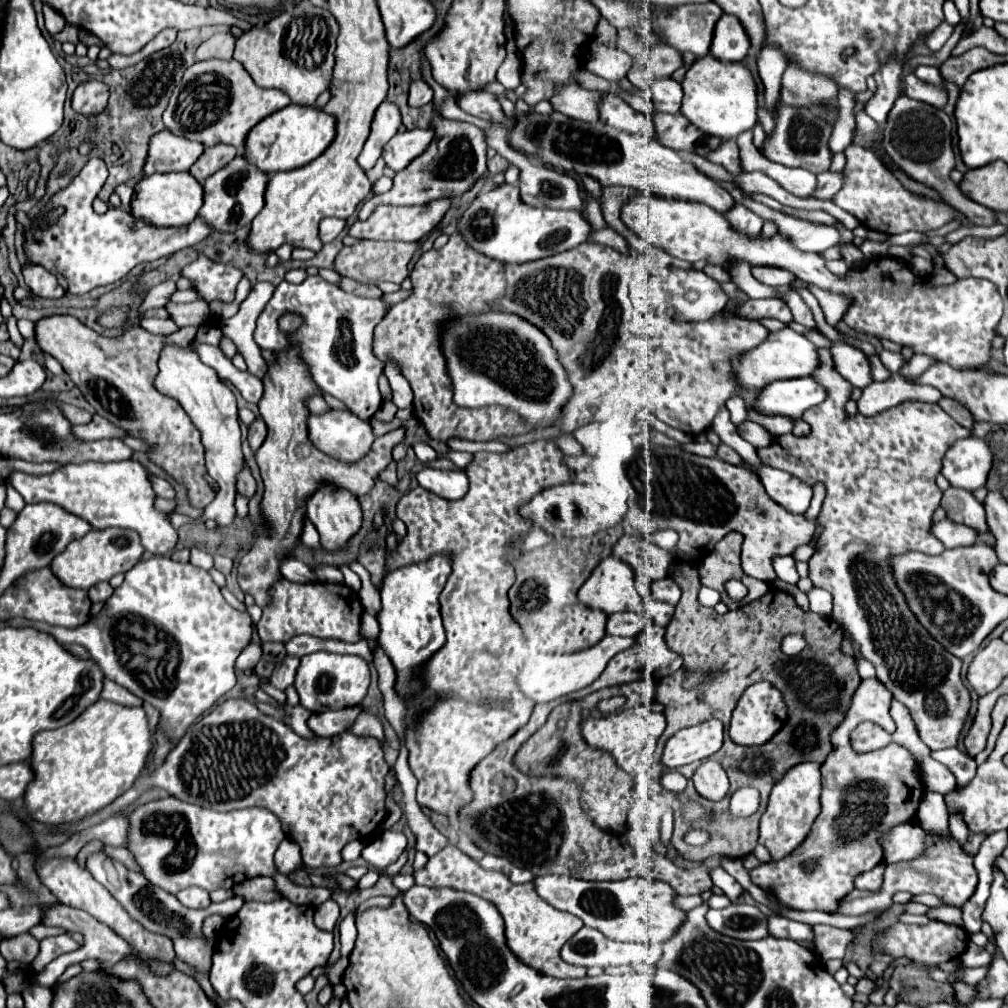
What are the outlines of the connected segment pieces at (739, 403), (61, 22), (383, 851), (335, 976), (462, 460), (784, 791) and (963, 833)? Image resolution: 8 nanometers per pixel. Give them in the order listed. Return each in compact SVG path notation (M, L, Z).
M734 396L734 398L730 398L730 400L726 402L726 406L728 406L730 414L732 414L730 420L732 420L736 426L740 426L742 420L746 420L746 404L744 404L742 396Z
M44 4L44 20L46 20L46 30L48 30L50 34L56 34L56 32L60 32L60 30L66 26L64 16L62 16L58 10L50 8L48 4Z
M386 830L386 832L382 832L382 836L378 836L376 840L372 840L370 844L364 846L362 858L370 866L382 870L398 860L398 856L405 851L407 844L407 838L402 832Z
M340 957L330 967L316 967L316 970L312 970L312 976L320 976L320 974L324 974L324 972L326 972L326 976L328 976L329 983L332 985L337 985L342 982L342 979L348 966L349 958Z
M449 450L445 454L438 453L438 459L440 458L447 458L451 460L457 468L465 470L466 466L470 464L474 456L473 454L467 452Z
M802 762L790 772L784 774L784 778L772 788L768 808L762 814L760 820L760 844L764 844L772 858L784 858L788 856L810 832L812 822L820 814L820 764L816 762Z
M960 814L950 816L950 832L952 832L954 840L956 840L960 846L966 844L966 840L968 840L968 828L966 828L966 824L964 824L964 820L962 820Z

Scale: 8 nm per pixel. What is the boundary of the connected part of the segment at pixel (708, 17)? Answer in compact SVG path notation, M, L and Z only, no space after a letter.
M716 2L706 4L684 4L672 12L652 16L654 30L676 50L688 50L696 56L710 52L712 34L722 8Z

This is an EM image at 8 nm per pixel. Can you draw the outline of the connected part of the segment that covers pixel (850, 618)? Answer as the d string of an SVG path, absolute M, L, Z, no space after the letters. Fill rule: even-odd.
M820 350L820 360L822 364L814 372L814 378L828 390L828 398L822 404L806 410L806 414L802 416L802 420L812 426L812 434L804 438L792 434L774 438L774 442L768 448L758 450L758 456L764 464L794 474L796 478L810 486L814 486L816 482L824 482L826 498L822 504L822 512L818 516L822 536L818 536L816 540L816 554L808 560L808 578L816 588L824 588L834 596L832 618L846 632L850 632L850 636L856 642L860 642L864 658L870 660L876 668L876 678L896 698L892 700L890 708L890 716L896 722L896 732L892 734L892 740L906 746L916 756L924 772L923 784L926 784L928 790L948 794L956 788L956 778L946 766L930 757L930 750L956 746L970 710L970 692L964 688L960 680L962 660L952 656L940 642L930 638L930 632L914 618L912 610L908 610L904 594L902 590L898 590L898 584L894 582L890 558L894 554L904 554L912 550L932 556L944 552L942 542L930 534L932 514L940 506L942 498L942 492L936 486L934 478L942 470L942 458L946 450L954 444L954 440L968 436L970 430L958 426L938 404L930 406L924 402L902 402L890 410L880 412L878 416L868 418L856 414L850 418L844 412L844 404L850 398L852 384L846 378L842 378L834 368L830 350Z

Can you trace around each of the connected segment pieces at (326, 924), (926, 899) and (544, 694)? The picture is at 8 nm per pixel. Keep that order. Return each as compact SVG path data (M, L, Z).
M326 900L324 904L318 906L318 910L316 910L316 914L314 914L314 922L316 922L322 930L332 932L334 926L336 926L338 916L340 916L340 908L338 908L338 904L336 904L334 900Z
M933 894L914 895L912 897L912 901L916 903L926 904L929 907L940 907L946 905L942 899Z
M604 636L598 644L594 644L592 648L574 652L574 654L544 654L535 661L535 647L531 647L530 659L528 664L522 668L520 676L518 676L518 684L520 690L532 698L534 702L550 702L554 698L566 696L570 692L582 690L586 686L590 686L606 668L606 664L610 662L612 656L616 656L618 652L630 648L634 644L634 638L620 638L620 636Z

